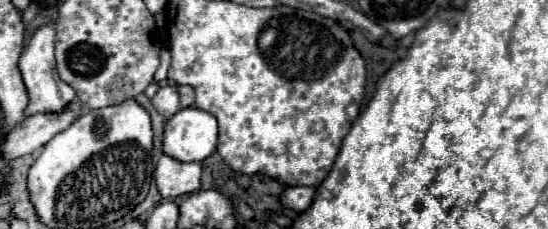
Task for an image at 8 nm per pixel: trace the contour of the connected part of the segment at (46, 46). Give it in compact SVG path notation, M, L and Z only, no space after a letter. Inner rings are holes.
M52 23L40 27L28 47L24 49L22 57L20 57L20 71L22 71L22 79L26 89L30 89L30 103L26 107L26 115L34 115L34 113L48 113L48 111L62 111L70 101L76 99L74 89L70 89L70 85L66 85L56 71L56 59L54 59L54 35L56 29Z

